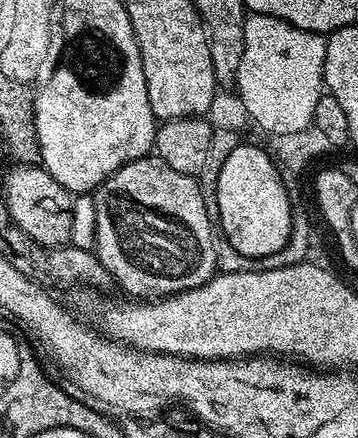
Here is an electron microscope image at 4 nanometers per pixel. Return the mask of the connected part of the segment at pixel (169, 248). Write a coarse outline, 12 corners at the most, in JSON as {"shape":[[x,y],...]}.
{"shape":[[149,155],[94,191],[94,252],[132,299],[217,276],[199,180]]}

